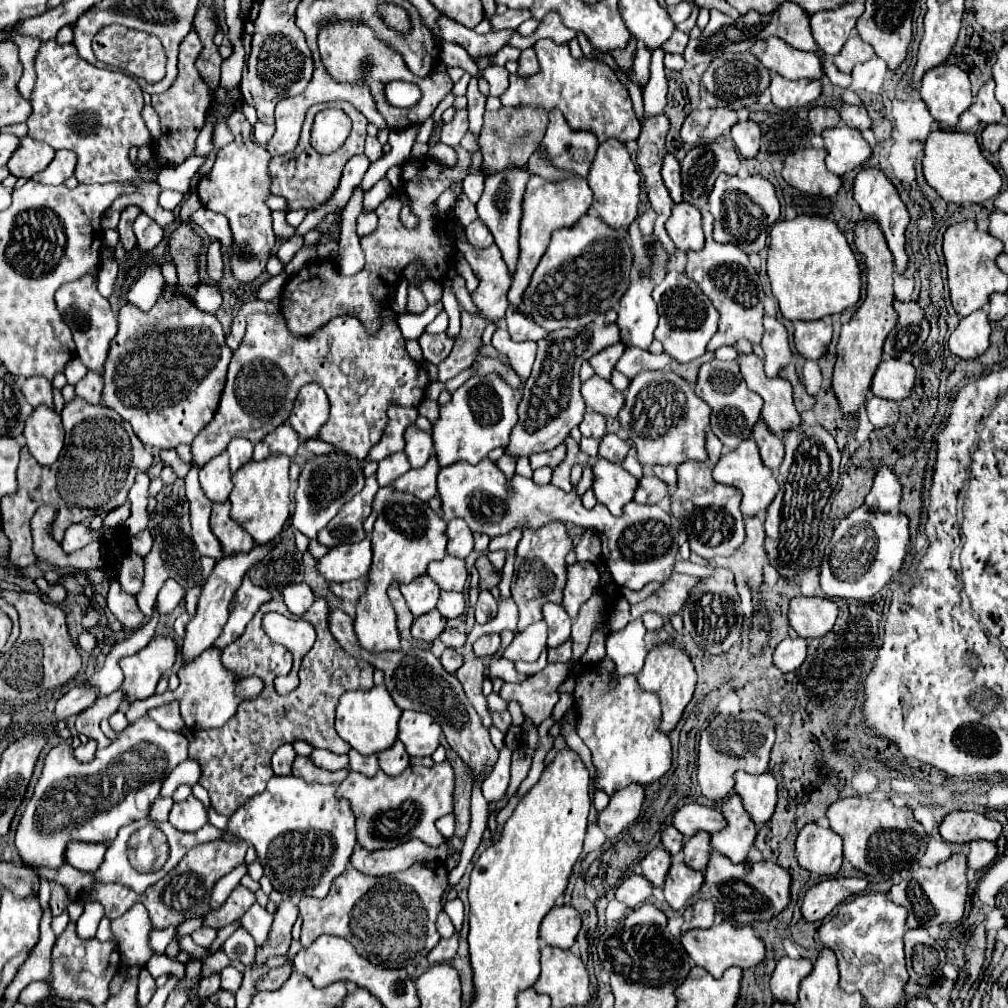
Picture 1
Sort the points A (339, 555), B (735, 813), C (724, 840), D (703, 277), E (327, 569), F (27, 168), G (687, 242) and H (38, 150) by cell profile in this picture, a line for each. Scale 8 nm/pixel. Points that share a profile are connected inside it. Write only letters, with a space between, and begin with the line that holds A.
A E
B C
D
F H
G

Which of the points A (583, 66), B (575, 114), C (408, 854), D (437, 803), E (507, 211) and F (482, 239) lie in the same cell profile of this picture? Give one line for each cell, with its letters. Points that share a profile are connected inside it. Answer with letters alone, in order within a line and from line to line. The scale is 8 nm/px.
A B
C
D
E
F

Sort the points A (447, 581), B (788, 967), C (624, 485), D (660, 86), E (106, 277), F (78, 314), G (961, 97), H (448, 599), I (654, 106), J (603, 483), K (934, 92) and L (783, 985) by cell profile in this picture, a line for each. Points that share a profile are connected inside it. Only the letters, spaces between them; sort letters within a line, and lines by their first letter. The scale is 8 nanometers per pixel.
A
B L
C J
D I
E
F
G K
H

